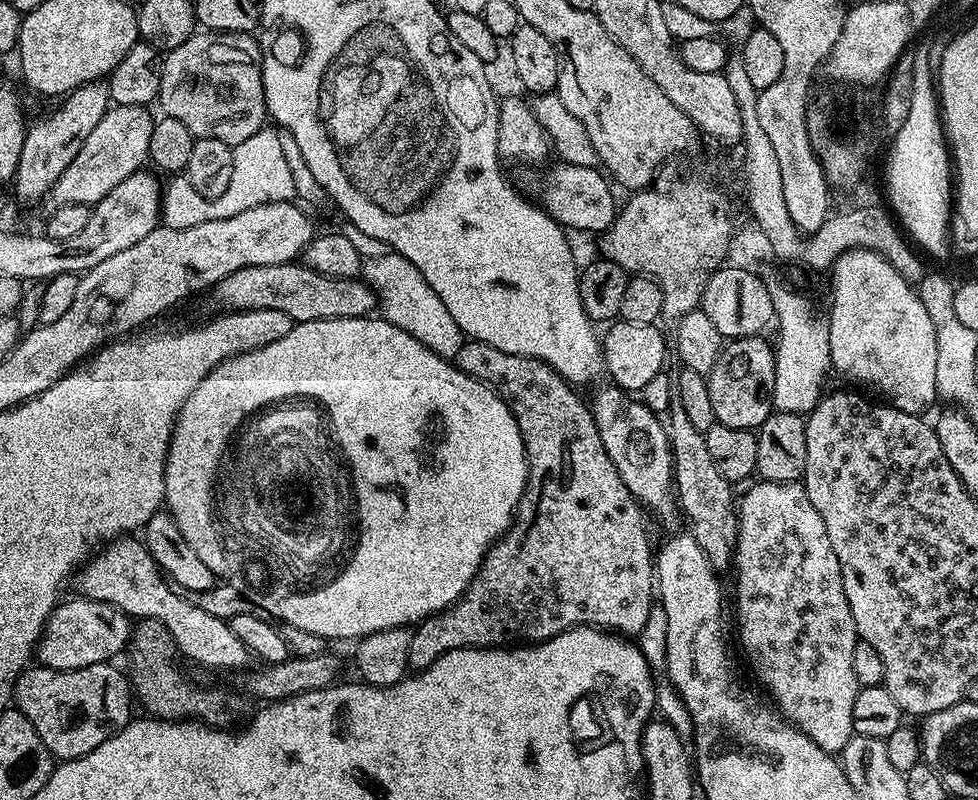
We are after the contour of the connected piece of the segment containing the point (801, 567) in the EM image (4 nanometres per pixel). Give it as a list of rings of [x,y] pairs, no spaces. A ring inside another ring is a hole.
[[[760,480],[755,483],[749,483],[744,497],[739,497],[736,518],[734,571],[740,644],[745,654],[756,663],[756,672],[765,690],[772,695],[771,703],[780,715],[806,734],[806,738],[818,742],[822,750],[839,754],[854,734],[854,698],[861,686],[854,678],[854,646],[858,637],[850,614],[850,602],[846,602],[846,590],[842,586],[838,554],[834,554],[826,525],[818,510],[814,510],[800,480]]]

